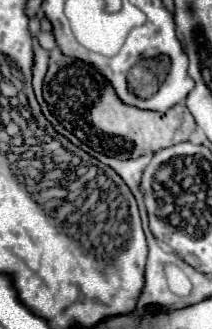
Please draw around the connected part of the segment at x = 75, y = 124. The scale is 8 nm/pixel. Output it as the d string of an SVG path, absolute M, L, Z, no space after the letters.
M59 47L51 51L43 97L49 103L51 113L61 121L61 125L65 125L91 149L117 159L141 157L153 153L153 149L159 151L175 143L189 141L191 133L195 131L195 121L185 103L175 105L165 113L145 111L127 105L117 97L111 83L93 65L63 55Z

